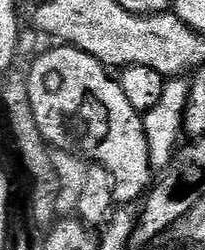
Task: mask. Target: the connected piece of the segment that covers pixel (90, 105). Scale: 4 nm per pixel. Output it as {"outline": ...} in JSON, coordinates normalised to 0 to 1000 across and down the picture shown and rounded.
{"outline":[[[268,180],[254,204],[180,224],[151,252],[151,288],[127,288],[122,312],[141,356],[141,420],[161,420],[180,516],[200,516],[220,564],[273,608],[380,612],[449,656],[498,660],[541,700],[541,752],[561,764],[566,816],[673,816],[746,732],[727,564],[698,512],[698,460],[649,436],[649,420],[629,420],[576,312],[434,212],[322,180]]]}

